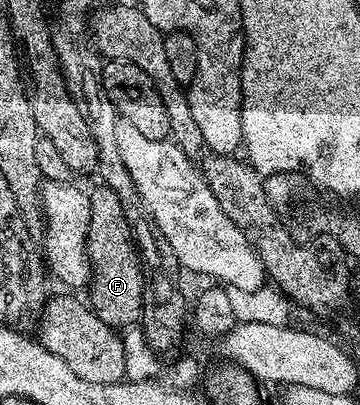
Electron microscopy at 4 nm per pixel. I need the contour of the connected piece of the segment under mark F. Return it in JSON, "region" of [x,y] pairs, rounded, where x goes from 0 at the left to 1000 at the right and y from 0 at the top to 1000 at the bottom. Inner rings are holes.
{"region":[[[283,449],[269,452],[269,464],[242,467],[250,504],[247,573],[242,593],[244,647],[253,654],[256,741],[250,758],[283,795],[319,815],[356,810],[367,798],[392,788],[406,758],[406,672],[389,647],[389,625],[378,617],[378,595],[367,590],[367,560],[350,538],[350,519],[339,509],[339,489],[306,469]]]}

